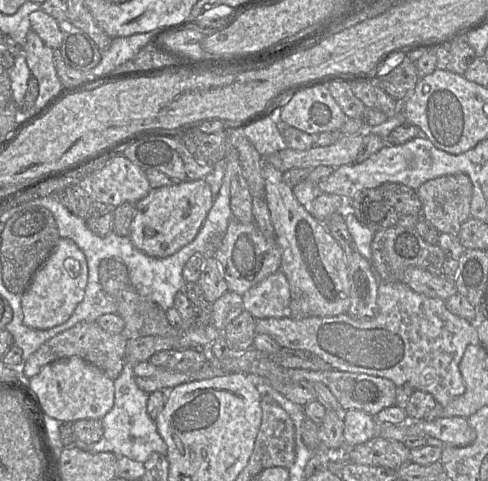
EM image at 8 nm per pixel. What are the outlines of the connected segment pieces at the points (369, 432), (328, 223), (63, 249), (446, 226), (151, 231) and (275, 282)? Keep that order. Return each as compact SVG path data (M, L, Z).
M349 409L344 415L343 437L346 450L375 437L375 417L368 413Z
M335 212L322 223L341 246L348 266L350 306L346 314L356 320L374 318L378 314L379 280L372 261L370 263L358 252L340 213Z
M60 238L22 295L23 324L32 329L48 330L65 323L83 300L87 281L88 266L84 253L73 240Z
M457 173L428 180L416 190L416 194L422 204L421 215L439 233L457 236L461 225L471 217L470 202L472 198L472 183L466 174Z
M204 179L174 182L151 189L145 198L135 204L129 238L138 250L148 256L169 257L196 237L213 202L211 188Z
M279 269L249 289L242 301L244 310L256 320L288 317L291 290L286 276Z

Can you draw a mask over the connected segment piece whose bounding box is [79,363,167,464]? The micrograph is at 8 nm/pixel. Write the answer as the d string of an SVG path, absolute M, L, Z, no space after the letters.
M125 363L122 372L114 380L114 404L102 418L103 435L101 439L87 447L79 447L87 451L111 452L117 457L145 463L152 453L167 455L167 445L157 431L156 422L147 413L149 394L141 390L134 379L135 364Z

